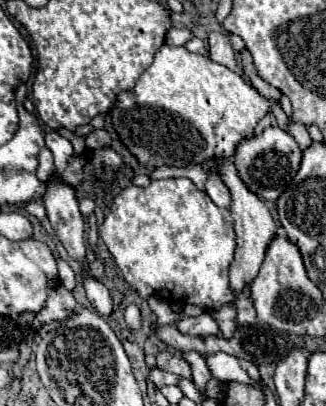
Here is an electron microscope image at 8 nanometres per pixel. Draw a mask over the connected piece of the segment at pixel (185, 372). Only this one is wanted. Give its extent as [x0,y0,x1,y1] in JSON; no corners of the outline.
[157,352,191,378]

